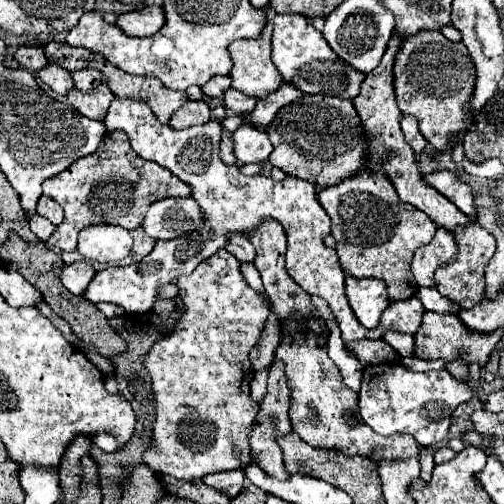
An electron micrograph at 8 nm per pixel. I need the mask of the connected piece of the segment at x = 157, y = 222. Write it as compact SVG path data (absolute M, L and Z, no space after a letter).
M192 197L162 199L150 205L142 227L154 239L174 239L202 231L206 227L206 215Z

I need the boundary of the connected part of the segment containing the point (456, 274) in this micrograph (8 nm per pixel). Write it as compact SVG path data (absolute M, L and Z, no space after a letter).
M468 223L466 227L460 227L458 231L454 231L454 237L456 237L460 255L458 255L458 259L454 259L446 267L442 267L434 277L438 281L440 295L460 303L462 309L470 309L484 297L484 289L486 289L484 273L486 273L486 265L494 257L496 239L494 239L494 235L490 235L486 229L478 227L476 223Z

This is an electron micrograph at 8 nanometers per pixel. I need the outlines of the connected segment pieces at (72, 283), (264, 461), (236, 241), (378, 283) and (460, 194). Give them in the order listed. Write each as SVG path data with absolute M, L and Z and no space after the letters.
M78 261L78 263L72 263L72 265L66 265L62 269L62 283L64 287L72 293L72 295L84 295L86 287L90 285L90 281L94 279L96 271L94 267L88 263L88 261Z
M274 363L270 367L268 391L262 399L258 421L256 421L252 437L250 437L250 447L252 447L254 455L258 457L260 467L264 467L266 473L274 475L276 479L288 479L288 475L284 471L284 463L282 463L282 449L278 447L278 437L290 433L290 419L288 419L288 411L286 411L286 399L290 399L290 395L286 395L286 375L282 375L282 363Z
M234 233L234 235L228 239L226 249L228 249L230 253L234 253L242 263L244 263L244 261L254 261L254 257L256 257L256 251L254 251L252 243L250 243L246 237L242 237L240 233Z
M346 273L346 295L348 303L366 329L374 329L380 321L382 311L388 307L388 291L382 279L354 279Z
M434 171L432 175L424 175L424 183L428 183L430 187L434 187L436 191L440 191L444 197L448 197L452 203L456 203L456 207L474 217L476 215L476 205L474 205L474 199L472 199L472 191L470 187L460 181L452 171Z

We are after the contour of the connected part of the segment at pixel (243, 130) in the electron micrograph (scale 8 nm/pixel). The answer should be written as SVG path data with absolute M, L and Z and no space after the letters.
M242 125L234 131L234 155L240 165L266 161L272 153L272 143L268 135L252 125Z

